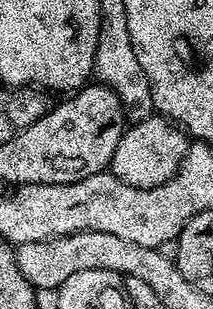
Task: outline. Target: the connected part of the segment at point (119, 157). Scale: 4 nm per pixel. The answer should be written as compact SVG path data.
M151 116L144 124L134 124L123 134L108 167L120 181L136 188L156 188L178 171L186 155L188 138L168 118Z

